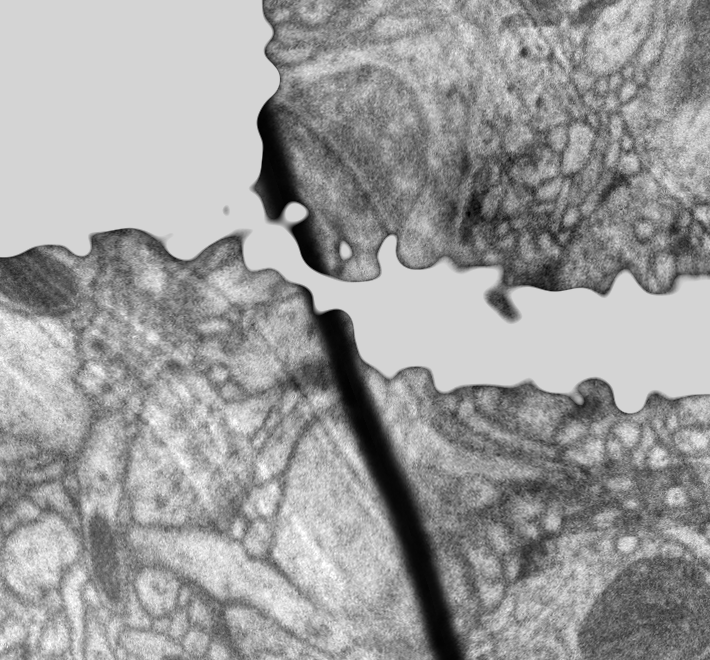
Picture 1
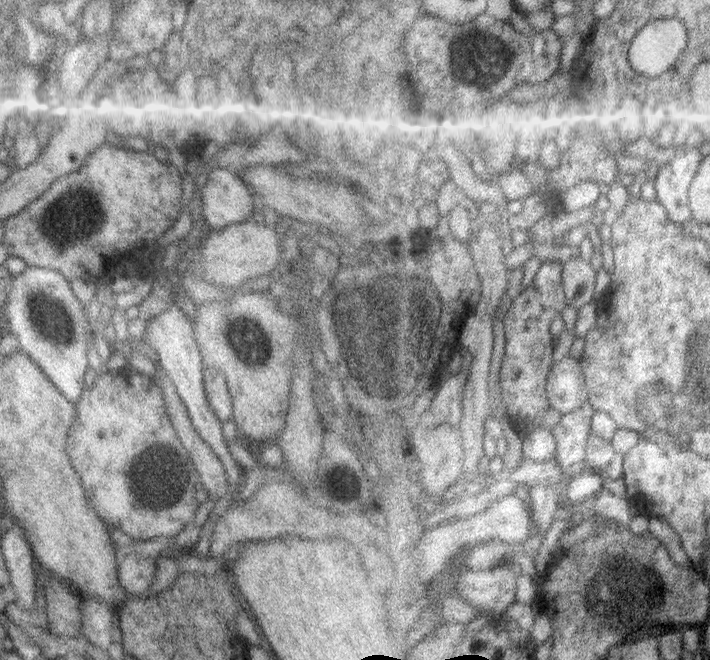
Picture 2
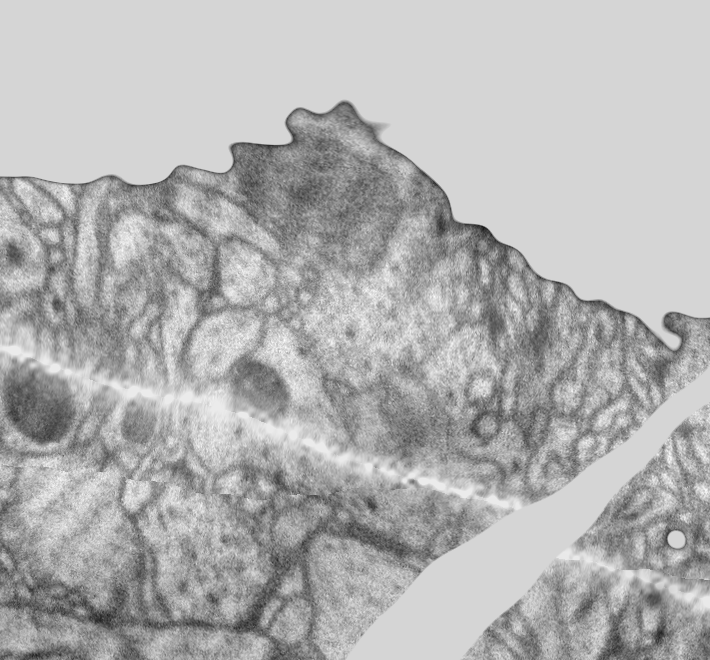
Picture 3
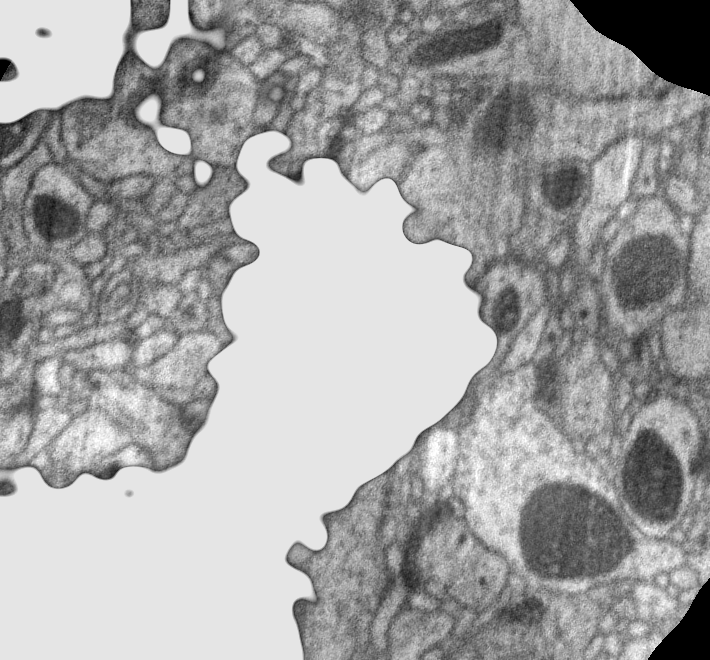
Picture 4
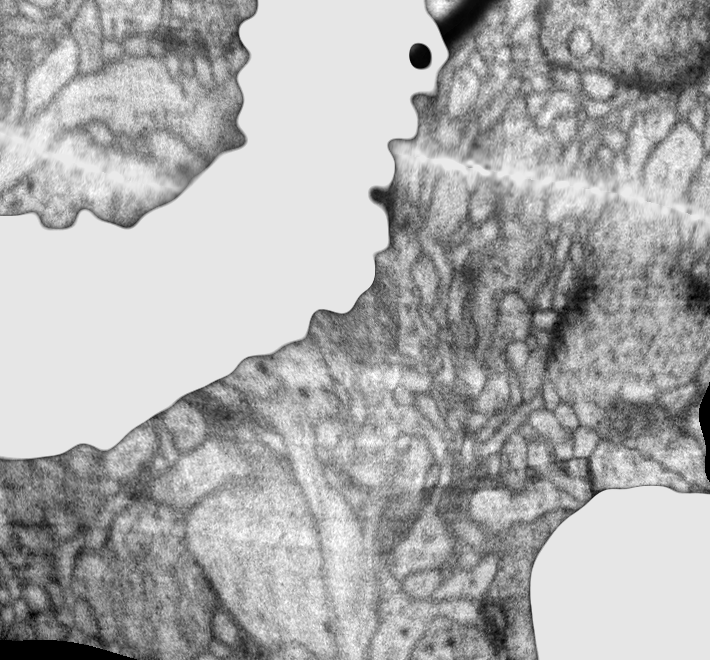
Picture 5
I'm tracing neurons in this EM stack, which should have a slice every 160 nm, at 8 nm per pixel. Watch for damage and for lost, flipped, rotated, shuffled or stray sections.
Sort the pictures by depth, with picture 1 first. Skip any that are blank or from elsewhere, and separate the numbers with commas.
1, 3, 5, 2, 4

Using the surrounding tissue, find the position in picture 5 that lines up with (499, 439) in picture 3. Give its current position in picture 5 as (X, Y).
(417, 337)

